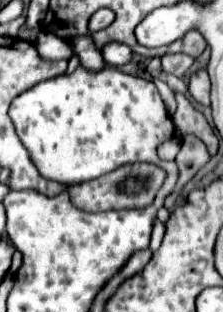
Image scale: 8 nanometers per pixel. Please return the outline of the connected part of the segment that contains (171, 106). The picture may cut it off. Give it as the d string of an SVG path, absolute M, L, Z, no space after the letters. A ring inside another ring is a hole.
M153 79L153 83L157 85L157 89L159 89L159 93L161 93L163 101L165 101L167 111L169 111L169 113L175 113L175 93L173 93L165 83L161 83L159 79Z

